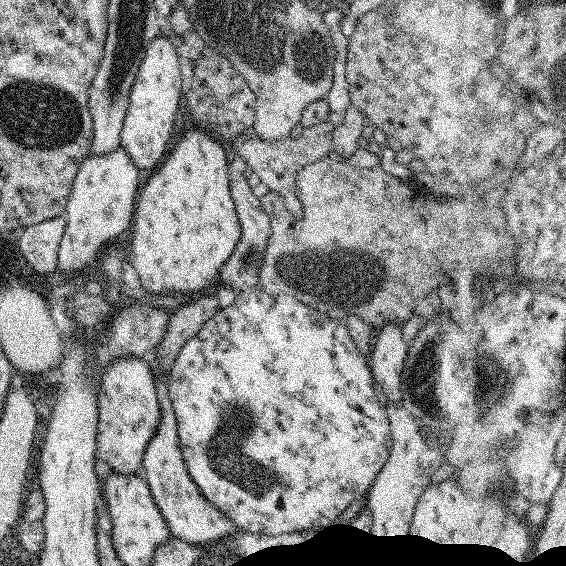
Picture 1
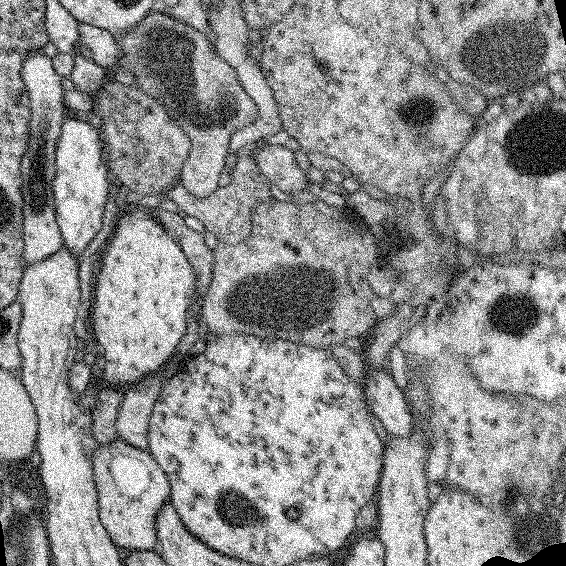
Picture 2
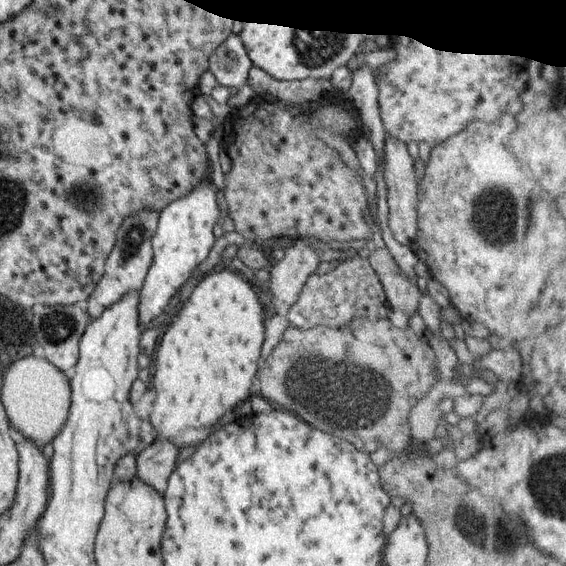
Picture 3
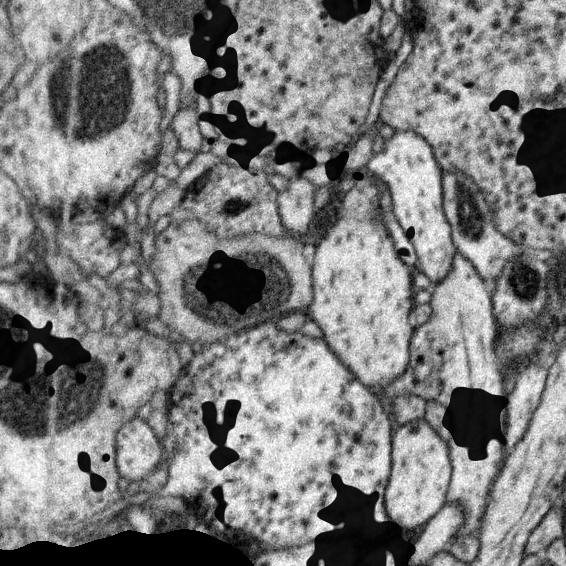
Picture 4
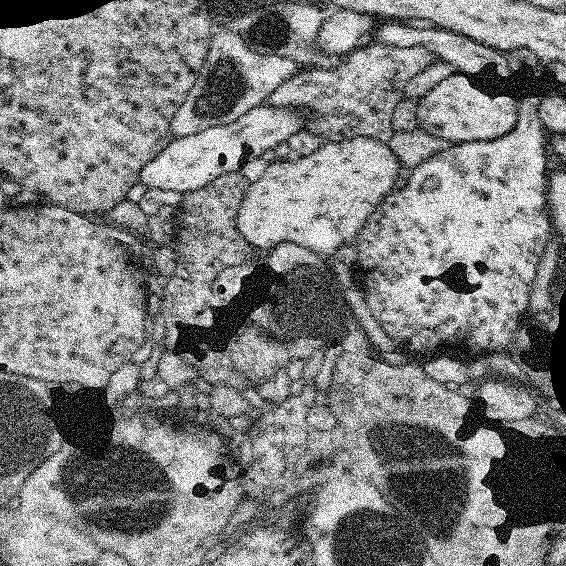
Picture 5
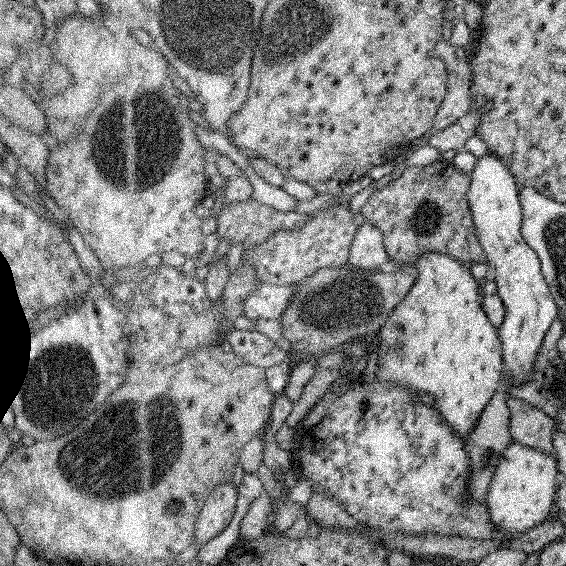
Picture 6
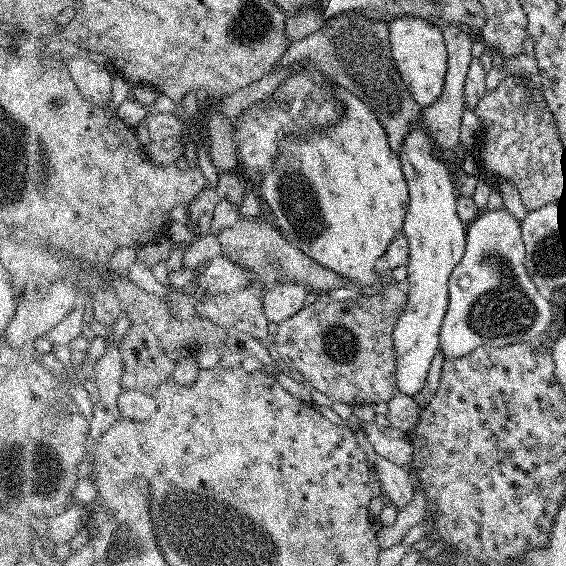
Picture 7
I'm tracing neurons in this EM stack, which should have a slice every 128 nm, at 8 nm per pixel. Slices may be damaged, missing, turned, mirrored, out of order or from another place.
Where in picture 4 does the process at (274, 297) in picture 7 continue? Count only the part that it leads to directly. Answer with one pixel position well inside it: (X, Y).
(296, 205)

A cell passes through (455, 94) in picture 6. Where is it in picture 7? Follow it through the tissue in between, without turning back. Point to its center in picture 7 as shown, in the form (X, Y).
(395, 482)

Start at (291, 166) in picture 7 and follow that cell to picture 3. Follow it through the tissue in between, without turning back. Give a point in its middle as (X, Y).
(205, 362)

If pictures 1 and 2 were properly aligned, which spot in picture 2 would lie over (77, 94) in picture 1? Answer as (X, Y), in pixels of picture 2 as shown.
(11, 177)

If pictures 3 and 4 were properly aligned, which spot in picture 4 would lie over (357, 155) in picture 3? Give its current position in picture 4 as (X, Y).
(245, 52)

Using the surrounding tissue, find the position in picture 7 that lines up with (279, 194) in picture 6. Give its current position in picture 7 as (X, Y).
(190, 374)

